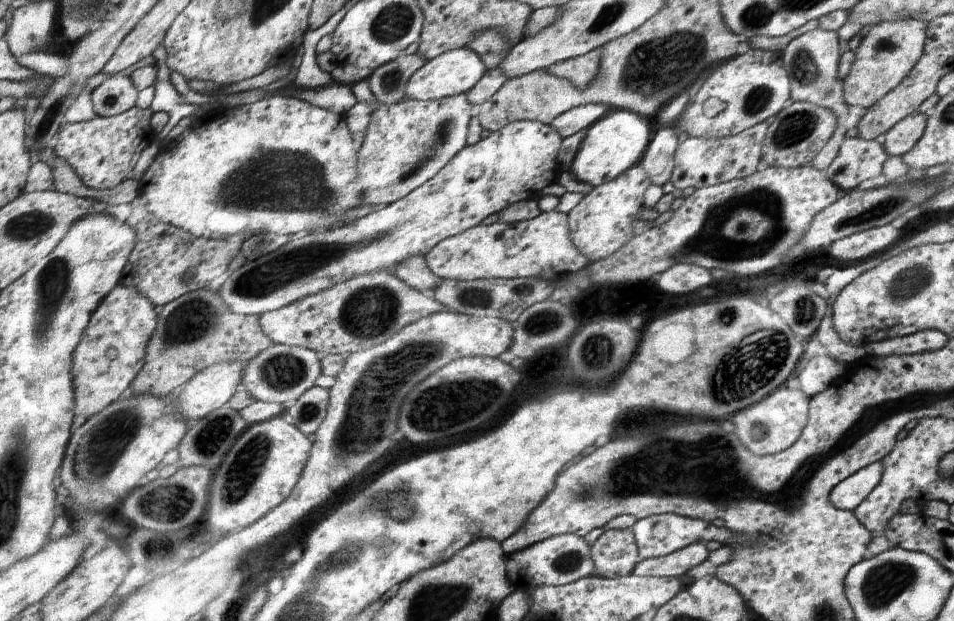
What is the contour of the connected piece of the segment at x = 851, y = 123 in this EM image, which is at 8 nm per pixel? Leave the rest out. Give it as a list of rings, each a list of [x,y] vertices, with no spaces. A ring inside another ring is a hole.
[[[816,28],[810,32],[793,38],[783,54],[786,54],[786,66],[790,66],[790,74],[794,74],[794,98],[790,102],[808,101],[827,108],[835,114],[837,125],[826,141],[826,144],[816,153],[810,166],[818,171],[826,170],[827,166],[838,154],[840,145],[851,128],[856,128],[859,120],[867,109],[852,108],[843,97],[843,82],[839,77],[840,48],[838,47],[837,31],[825,31]]]

